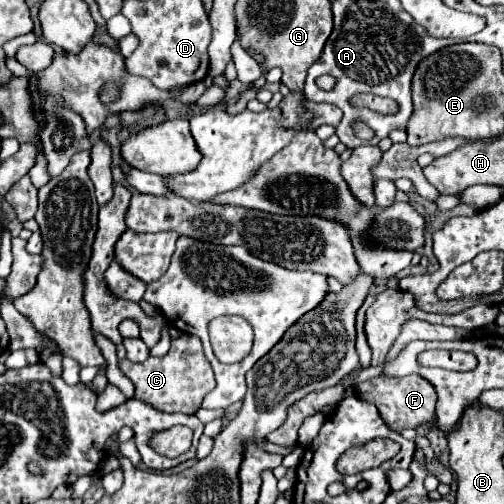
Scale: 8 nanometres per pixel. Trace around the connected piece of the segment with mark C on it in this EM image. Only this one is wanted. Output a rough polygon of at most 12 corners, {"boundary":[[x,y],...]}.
{"boundary":[[173,340],[163,358],[121,360],[135,398],[195,414],[215,386],[201,340]]}

